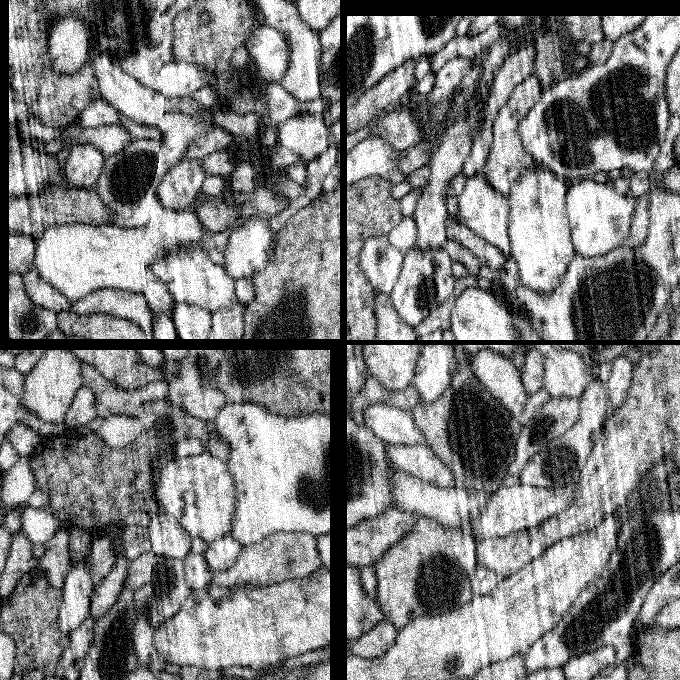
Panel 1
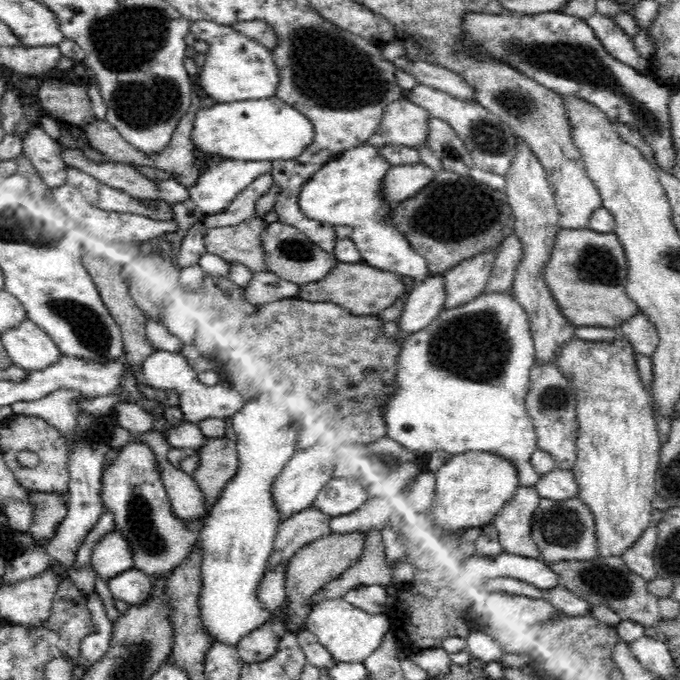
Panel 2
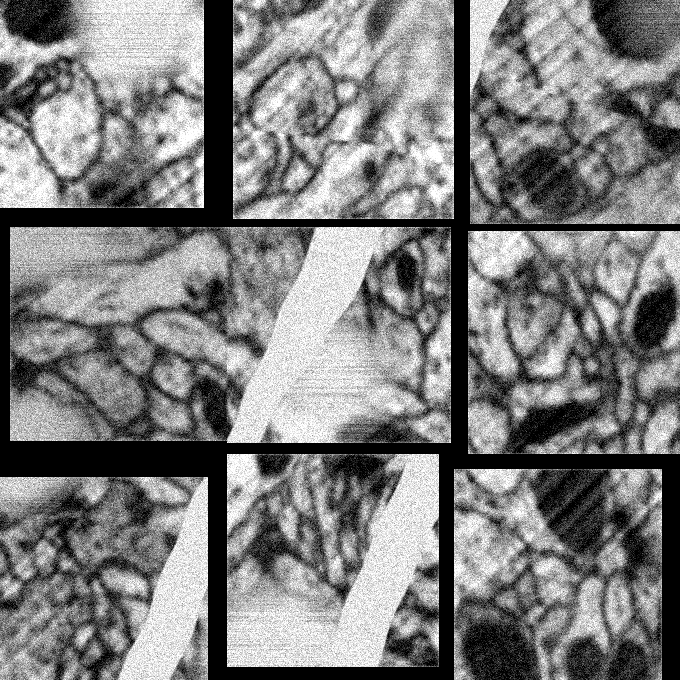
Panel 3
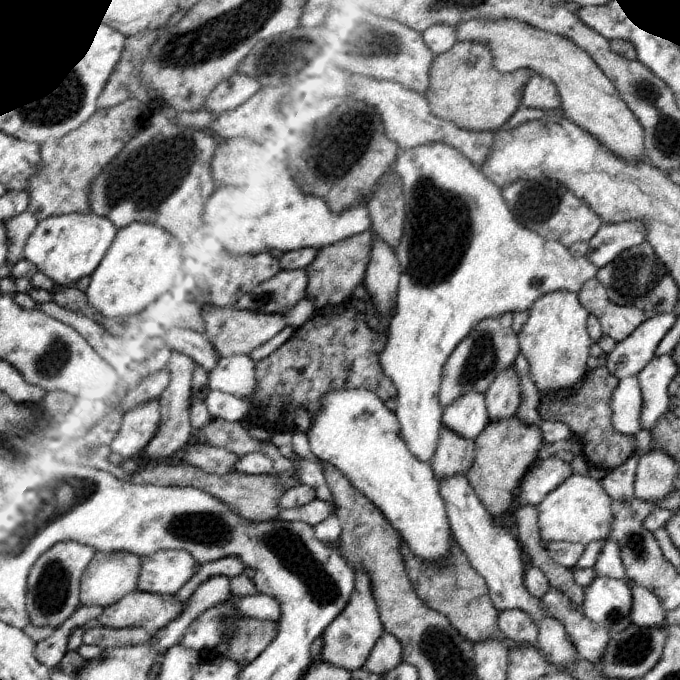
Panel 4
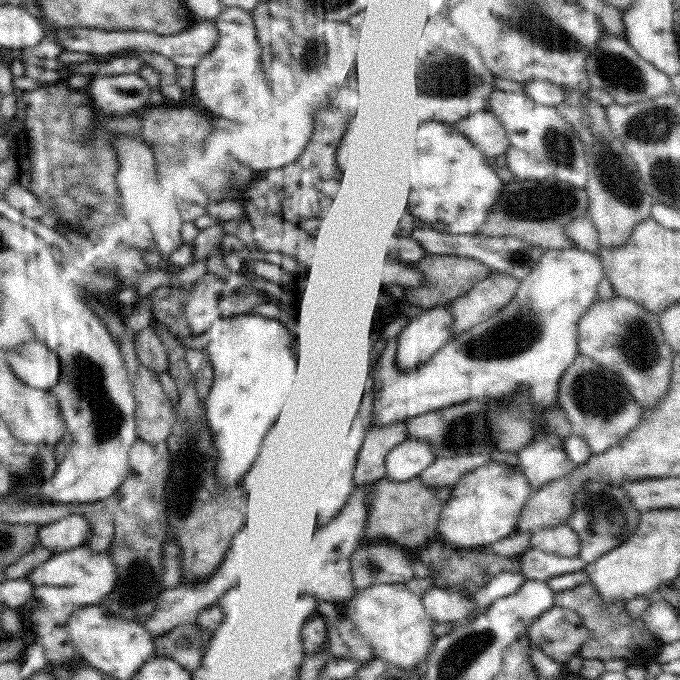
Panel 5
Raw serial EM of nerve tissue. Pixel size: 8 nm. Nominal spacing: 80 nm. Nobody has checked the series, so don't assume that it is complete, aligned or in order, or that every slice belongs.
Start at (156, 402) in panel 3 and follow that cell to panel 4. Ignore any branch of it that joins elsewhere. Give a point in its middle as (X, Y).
(503, 396)

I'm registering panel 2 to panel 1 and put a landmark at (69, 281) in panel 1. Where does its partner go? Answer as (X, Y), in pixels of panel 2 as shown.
(249, 618)

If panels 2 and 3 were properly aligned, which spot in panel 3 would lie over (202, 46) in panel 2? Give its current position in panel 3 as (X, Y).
(64, 84)

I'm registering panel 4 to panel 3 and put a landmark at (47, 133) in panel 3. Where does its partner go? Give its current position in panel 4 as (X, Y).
(79, 266)

